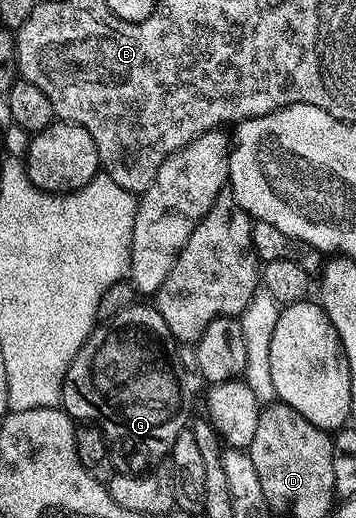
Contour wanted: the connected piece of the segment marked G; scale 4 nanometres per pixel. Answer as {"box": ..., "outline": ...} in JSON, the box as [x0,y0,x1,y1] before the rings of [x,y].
{"box":[60,306,189,475],"outline":[[[155,306],[127,307],[118,317],[92,328],[88,340],[78,349],[62,385],[60,402],[76,421],[87,421],[100,428],[108,441],[109,460],[119,474],[139,475],[159,464],[171,452],[178,433],[189,426],[188,399],[176,372],[178,342],[162,321]]]}

